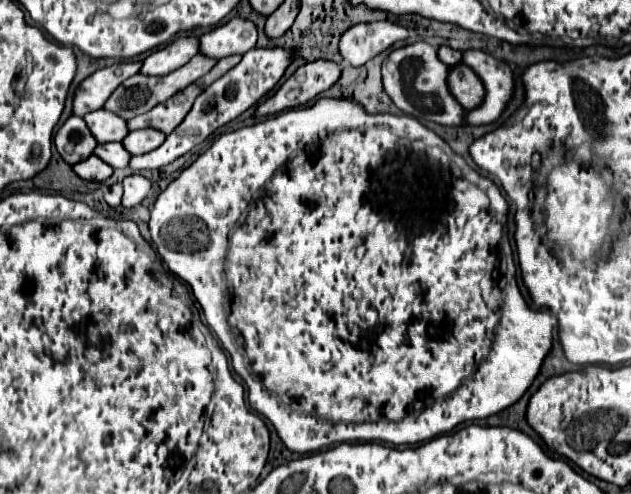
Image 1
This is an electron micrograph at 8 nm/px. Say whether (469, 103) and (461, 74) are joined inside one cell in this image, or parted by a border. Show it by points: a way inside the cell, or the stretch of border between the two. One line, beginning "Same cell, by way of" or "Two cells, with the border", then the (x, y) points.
Same cell, by way of (474, 86)

